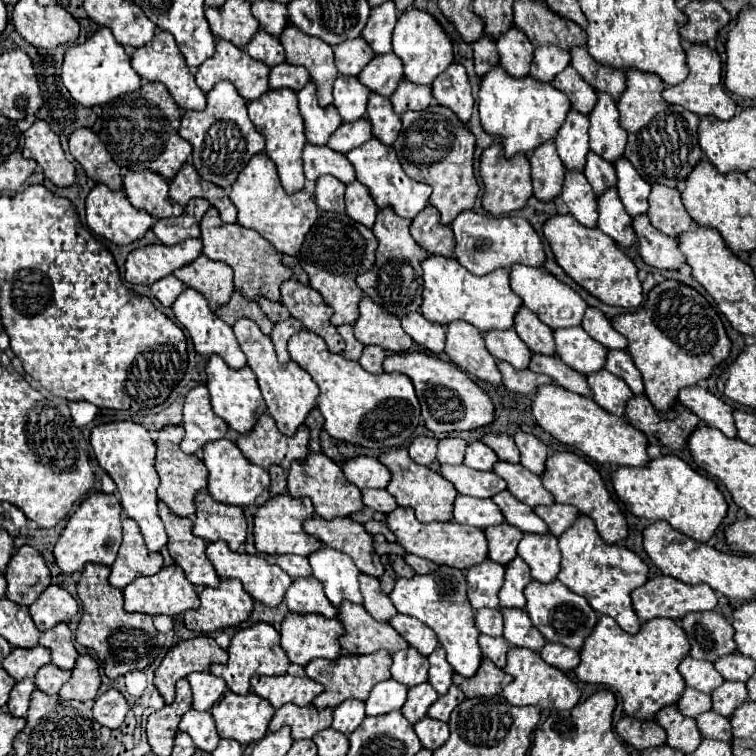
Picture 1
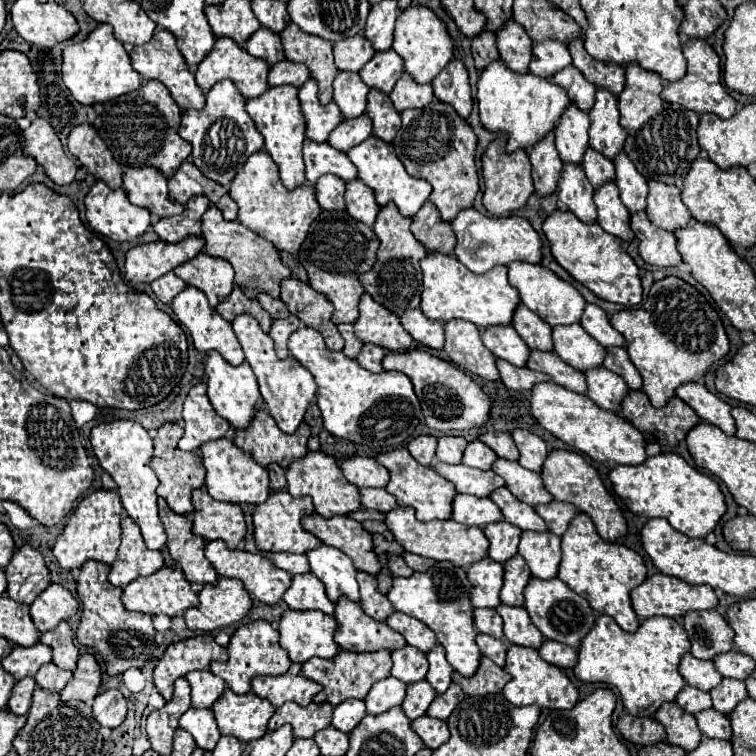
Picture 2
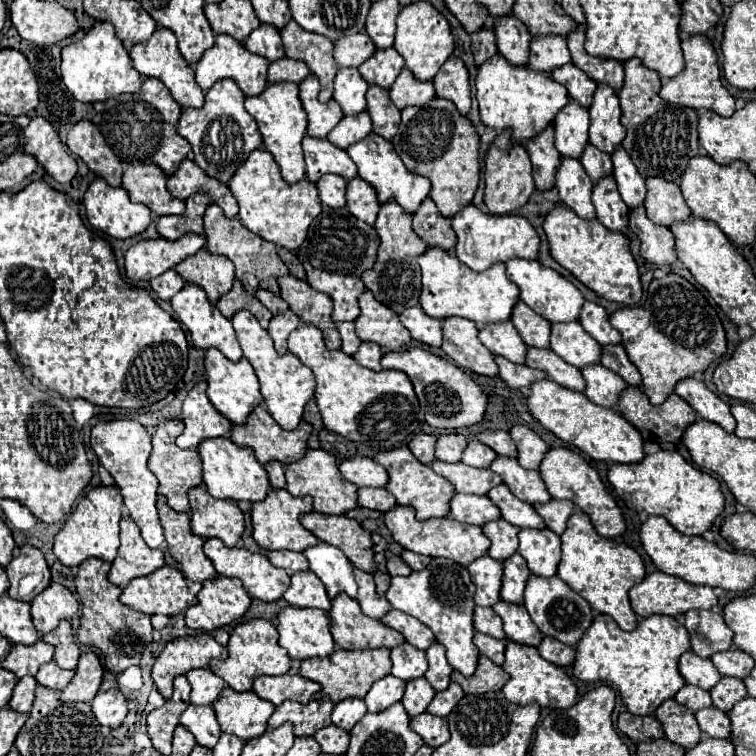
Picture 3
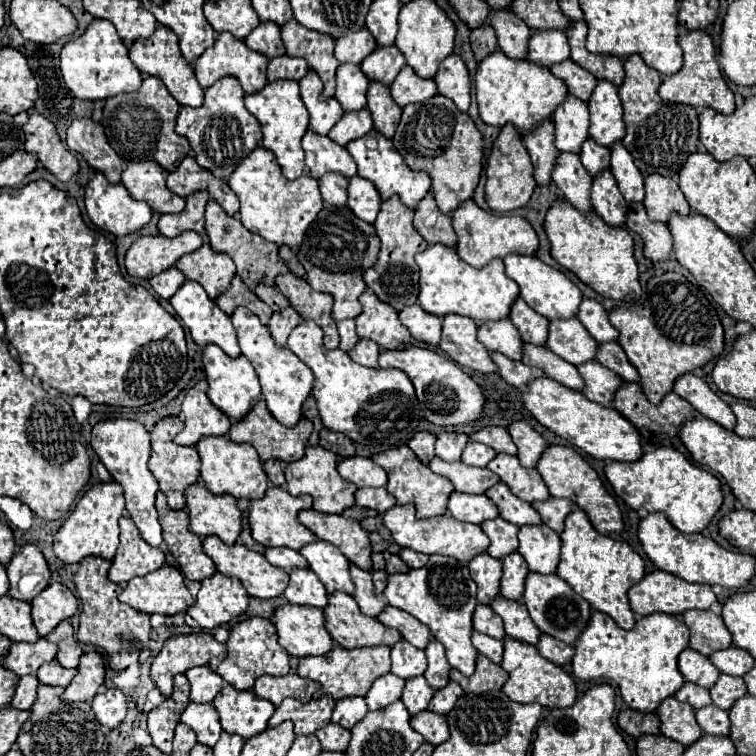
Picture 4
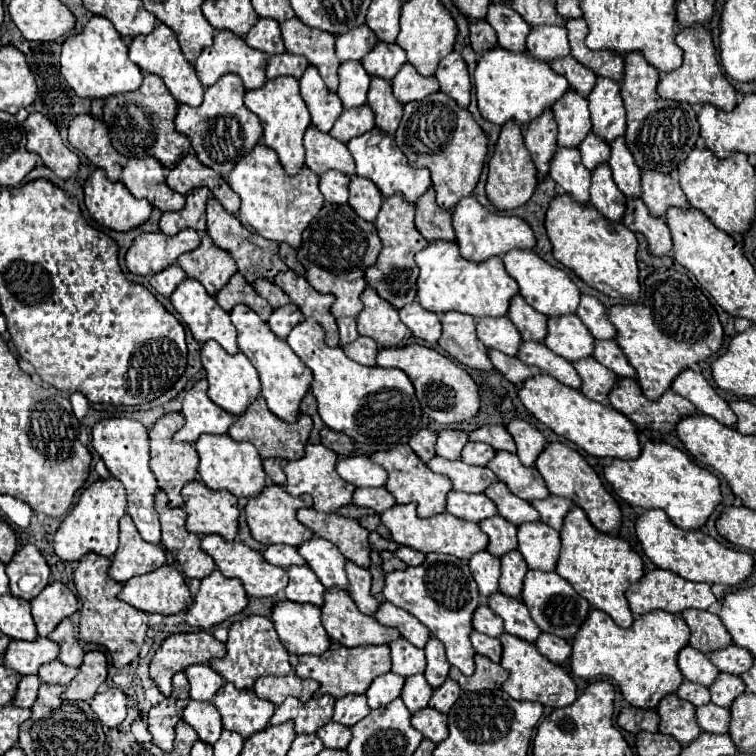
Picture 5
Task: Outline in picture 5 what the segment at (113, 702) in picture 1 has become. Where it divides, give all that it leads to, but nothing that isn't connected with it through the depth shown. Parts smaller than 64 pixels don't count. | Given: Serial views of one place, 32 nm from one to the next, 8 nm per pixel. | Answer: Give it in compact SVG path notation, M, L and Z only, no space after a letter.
M108 688L104 692L98 692L90 700L90 706L100 722L108 728L122 724L122 720L126 718L126 696L120 688Z

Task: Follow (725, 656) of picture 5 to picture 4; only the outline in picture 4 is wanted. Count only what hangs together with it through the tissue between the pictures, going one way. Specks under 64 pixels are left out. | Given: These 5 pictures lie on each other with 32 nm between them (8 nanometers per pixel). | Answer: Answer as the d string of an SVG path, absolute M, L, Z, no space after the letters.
M736 646L714 652L710 660L722 674L730 674L730 676L744 676L754 666L754 658Z

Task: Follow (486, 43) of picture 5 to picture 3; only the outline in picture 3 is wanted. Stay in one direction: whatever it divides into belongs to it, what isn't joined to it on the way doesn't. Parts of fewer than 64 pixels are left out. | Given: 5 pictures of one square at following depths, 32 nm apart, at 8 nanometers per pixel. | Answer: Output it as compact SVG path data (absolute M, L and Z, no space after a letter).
M480 28L480 32L472 32L472 52L474 52L474 60L480 66L482 62L486 62L488 58L492 58L498 52L496 46L496 38L494 38L494 30L492 28Z

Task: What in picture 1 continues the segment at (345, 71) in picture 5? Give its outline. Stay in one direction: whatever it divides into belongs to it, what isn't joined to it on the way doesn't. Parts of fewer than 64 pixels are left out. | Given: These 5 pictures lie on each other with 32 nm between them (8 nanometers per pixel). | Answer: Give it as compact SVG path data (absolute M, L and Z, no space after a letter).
M338 76L334 82L334 106L344 122L358 120L366 114L370 90L358 82L356 76Z

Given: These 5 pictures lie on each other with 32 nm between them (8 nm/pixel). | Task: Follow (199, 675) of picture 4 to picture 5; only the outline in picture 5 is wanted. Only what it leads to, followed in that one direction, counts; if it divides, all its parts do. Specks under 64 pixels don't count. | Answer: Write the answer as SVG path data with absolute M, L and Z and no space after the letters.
M194 664L186 668L186 676L190 682L190 698L192 700L212 700L218 688L224 684L224 678L210 668L210 664Z

